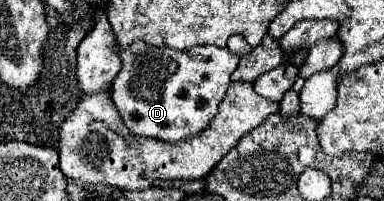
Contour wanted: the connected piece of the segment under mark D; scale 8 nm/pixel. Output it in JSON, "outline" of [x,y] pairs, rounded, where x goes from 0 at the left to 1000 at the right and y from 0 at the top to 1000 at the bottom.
{"outline":[[[357,194],[336,234],[305,224],[305,264],[320,333],[294,403],[289,493],[310,542],[320,612],[357,682],[393,682],[430,711],[466,711],[539,642],[539,612],[549,612],[549,592],[570,542],[570,512],[591,463],[596,383],[622,323],[622,294],[602,274],[602,254],[576,234],[529,234],[529,224],[466,254],[445,234],[398,234]]]}

